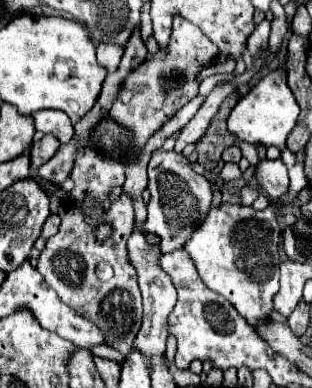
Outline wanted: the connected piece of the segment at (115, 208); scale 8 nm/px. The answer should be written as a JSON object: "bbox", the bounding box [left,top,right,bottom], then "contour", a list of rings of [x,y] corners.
{"bbox":[37,193,143,355],"contour":[[[123,193],[119,201],[111,203],[99,223],[113,225],[113,237],[103,243],[95,239],[95,227],[87,227],[83,223],[81,211],[75,211],[71,207],[61,209],[59,233],[47,241],[45,249],[39,255],[37,269],[65,305],[69,305],[77,315],[95,323],[105,335],[105,343],[109,347],[127,355],[133,349],[133,341],[139,333],[143,317],[137,271],[131,265],[127,253],[127,239],[135,225],[133,203],[129,195]]]}

